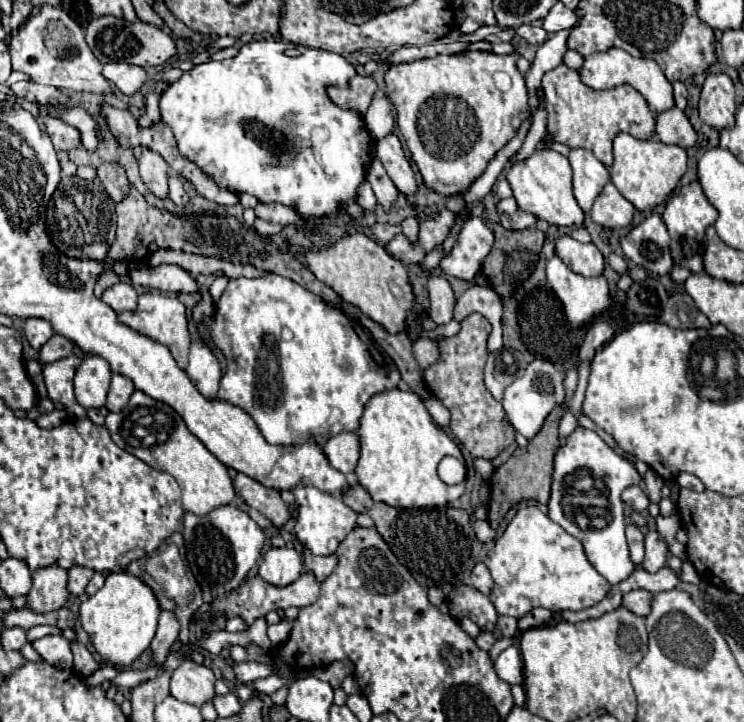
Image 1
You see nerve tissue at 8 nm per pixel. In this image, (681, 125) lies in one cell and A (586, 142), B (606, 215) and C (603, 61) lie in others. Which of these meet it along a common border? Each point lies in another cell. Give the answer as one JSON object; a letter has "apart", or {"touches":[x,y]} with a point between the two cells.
{"A":{"touches":[655,125]},"B":"apart","C":{"touches":[665,110]}}

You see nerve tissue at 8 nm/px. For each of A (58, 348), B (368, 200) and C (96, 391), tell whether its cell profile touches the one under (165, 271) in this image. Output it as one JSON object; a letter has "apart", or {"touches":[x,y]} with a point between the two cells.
{"A":"apart","B":"apart","C":"apart"}

